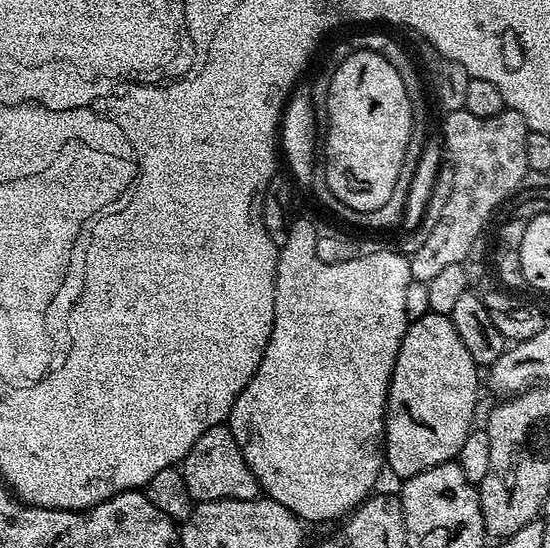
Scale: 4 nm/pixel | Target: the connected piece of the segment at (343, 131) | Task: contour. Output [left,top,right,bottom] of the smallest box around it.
[321,49,412,213]

